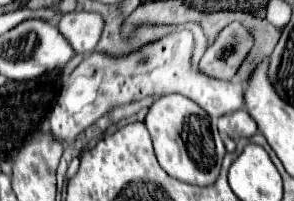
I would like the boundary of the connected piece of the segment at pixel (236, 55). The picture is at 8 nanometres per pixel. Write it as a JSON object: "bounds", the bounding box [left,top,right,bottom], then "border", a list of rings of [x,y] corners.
{"bounds":[199,23,251,81],"border":[[[231,23],[229,27],[225,27],[219,39],[207,47],[199,63],[199,71],[207,77],[229,81],[237,73],[251,45],[251,33],[241,23]]]}

